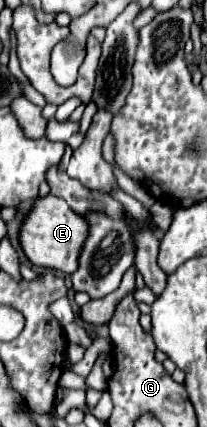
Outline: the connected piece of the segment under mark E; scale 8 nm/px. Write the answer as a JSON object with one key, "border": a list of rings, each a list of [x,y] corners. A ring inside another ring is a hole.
{"border":[[[51,194],[39,196],[33,202],[31,210],[27,212],[19,228],[19,244],[25,256],[29,258],[29,262],[35,266],[59,270],[65,274],[71,274],[77,270],[77,256],[81,252],[85,236],[87,236],[85,218],[79,214],[73,214],[67,202],[61,202],[61,198],[53,198]]]}

